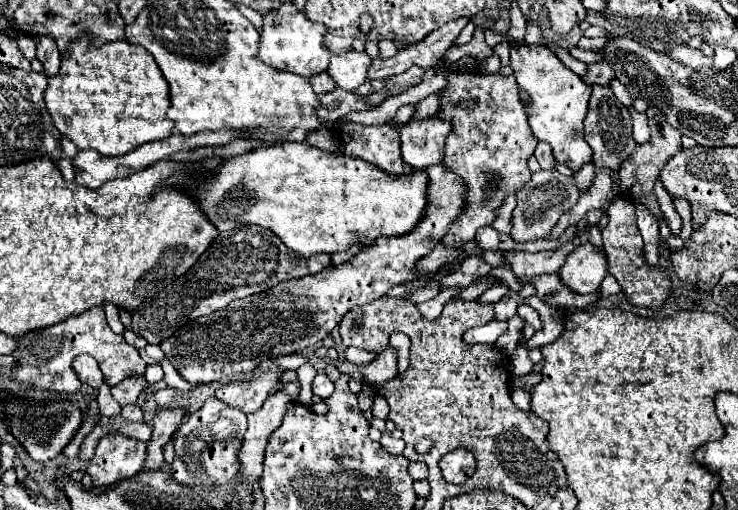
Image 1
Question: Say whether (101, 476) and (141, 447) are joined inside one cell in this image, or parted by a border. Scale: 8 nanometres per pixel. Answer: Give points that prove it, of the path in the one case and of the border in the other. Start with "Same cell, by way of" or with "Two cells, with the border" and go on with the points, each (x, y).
Same cell, by way of (105, 478), (114, 468), (133, 463)

